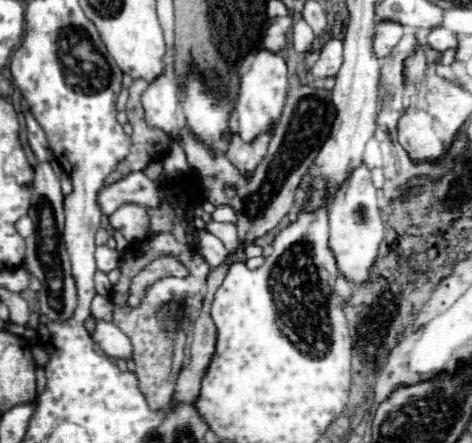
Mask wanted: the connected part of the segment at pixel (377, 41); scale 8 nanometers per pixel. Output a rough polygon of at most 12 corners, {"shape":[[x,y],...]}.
{"shape":[[382,20],[374,38],[374,52],[384,58],[400,42],[404,26]]}

